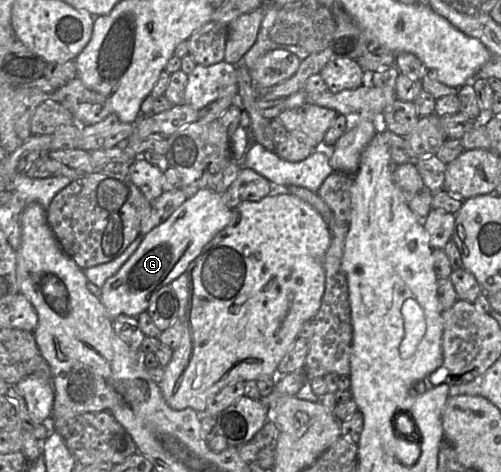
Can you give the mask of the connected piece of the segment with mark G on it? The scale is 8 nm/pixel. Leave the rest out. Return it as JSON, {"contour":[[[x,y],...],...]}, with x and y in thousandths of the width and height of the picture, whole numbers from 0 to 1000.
{"contour":[[[415,398],[399,400],[389,413],[375,419],[323,475],[295,492],[275,525],[242,564],[242,568],[212,593],[202,610],[200,638],[222,676],[248,665],[275,672],[293,659],[301,625],[365,581],[377,559],[401,536],[403,525],[463,466],[465,445],[447,426],[447,409],[433,409]]]}

